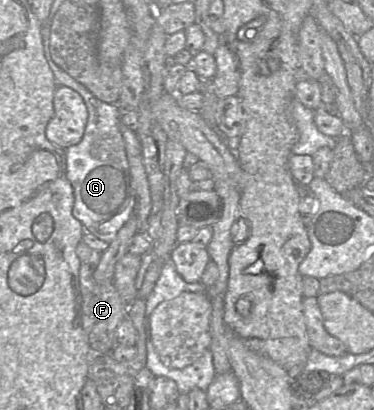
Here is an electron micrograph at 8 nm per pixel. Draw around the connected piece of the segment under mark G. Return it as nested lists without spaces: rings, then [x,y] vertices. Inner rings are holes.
[[[49,44],[44,45],[44,53],[56,84],[78,93],[88,111],[87,125],[81,142],[64,150],[66,175],[74,191],[72,214],[83,225],[84,233],[91,233],[110,244],[133,215],[136,203],[125,143],[119,130],[118,106],[98,100],[82,84],[61,70],[51,58]]]

